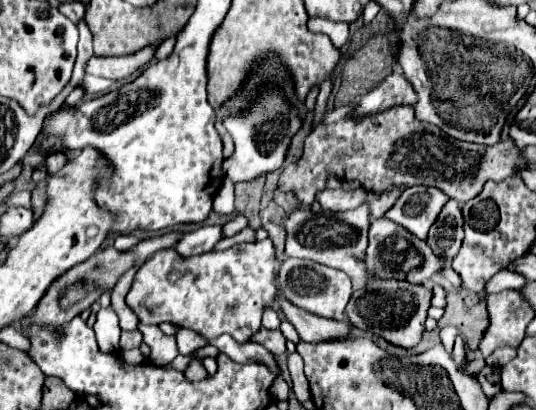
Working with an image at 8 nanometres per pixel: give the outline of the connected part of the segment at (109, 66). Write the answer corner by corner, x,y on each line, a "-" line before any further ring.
160,41
156,45
150,45
150,49
140,49
136,53
124,55
124,57
92,57
86,65
86,73
98,75
98,77
108,77
108,79
124,79
142,69
144,65
150,63
154,53
158,51

